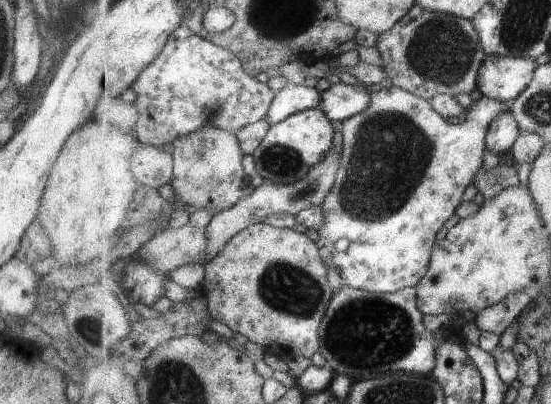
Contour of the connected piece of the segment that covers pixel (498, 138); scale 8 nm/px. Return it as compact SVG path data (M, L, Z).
M512 111L502 115L493 122L489 130L487 148L498 156L509 158L522 132L520 123Z

